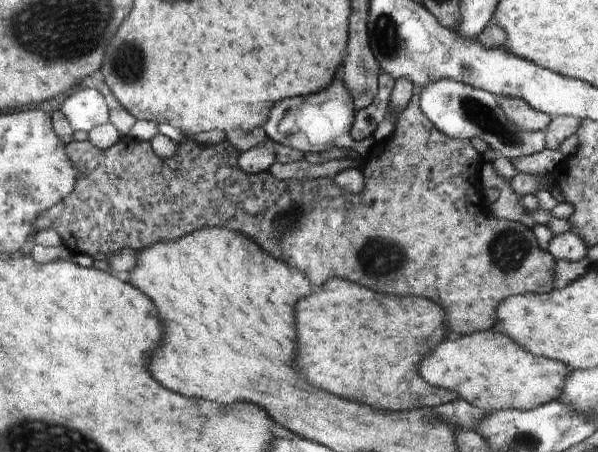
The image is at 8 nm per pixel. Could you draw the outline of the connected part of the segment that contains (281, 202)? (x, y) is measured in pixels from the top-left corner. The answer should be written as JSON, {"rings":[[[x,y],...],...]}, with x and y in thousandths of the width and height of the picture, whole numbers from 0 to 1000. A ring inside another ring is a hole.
{"rings":[[[691,190],[689,219],[679,241],[669,252],[661,272],[661,285],[647,303],[627,310],[615,343],[605,352],[602,378],[607,387],[607,416],[599,427],[574,420],[557,405],[552,394],[518,394],[510,398],[465,398],[450,378],[430,385],[413,385],[398,365],[401,336],[391,330],[390,321],[378,308],[363,319],[339,321],[328,312],[314,312],[306,319],[294,319],[294,334],[286,350],[273,352],[263,345],[263,336],[251,321],[249,312],[237,312],[211,301],[204,301],[187,325],[169,332],[151,310],[120,310],[110,321],[112,341],[117,356],[135,378],[135,392],[127,403],[120,427],[105,440],[97,454],[85,458],[64,485],[59,507],[94,509],[107,538],[124,555],[151,564],[159,575],[177,575],[201,558],[207,549],[221,549],[236,555],[241,549],[264,540],[266,535],[293,535],[314,522],[316,515],[328,513],[338,504],[378,504],[393,513],[401,513],[413,527],[421,527],[425,535],[436,544],[446,562],[468,577],[482,582],[495,595],[505,595],[518,622],[525,622],[523,637],[537,639],[545,613],[579,613],[582,622],[599,622],[599,631],[612,631],[615,639],[632,639],[639,648],[652,653],[702,653],[702,657],[719,657],[722,666],[732,666],[732,675],[746,675],[747,726],[751,728],[751,750],[768,748],[793,735],[808,735],[819,726],[828,726],[831,715],[833,675],[853,655],[878,650],[883,646],[911,650],[923,639],[926,626],[928,571],[916,555],[903,555],[896,542],[896,529],[881,496],[858,491],[848,485],[824,478],[818,462],[818,451],[809,436],[808,416],[814,403],[799,396],[803,383],[803,343],[784,308],[764,310],[741,296],[721,268],[719,259],[709,250],[701,232],[702,197]]]}

